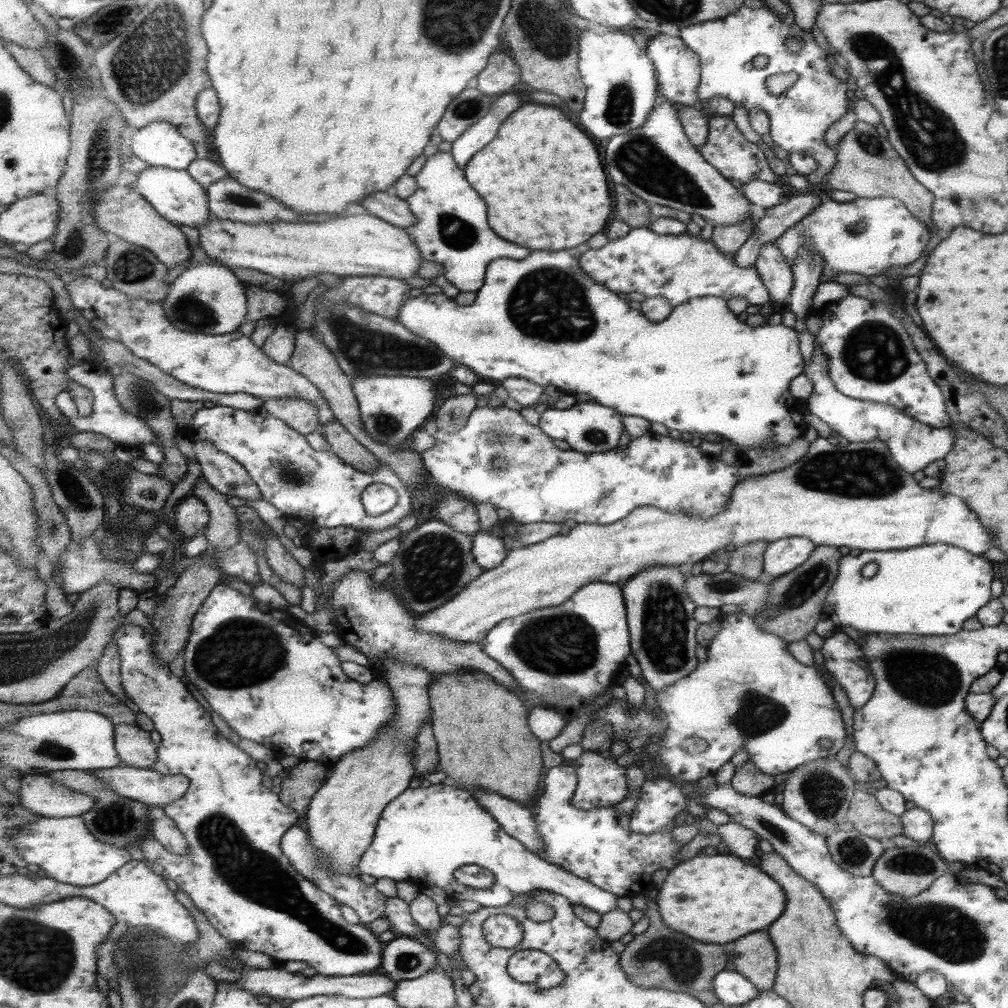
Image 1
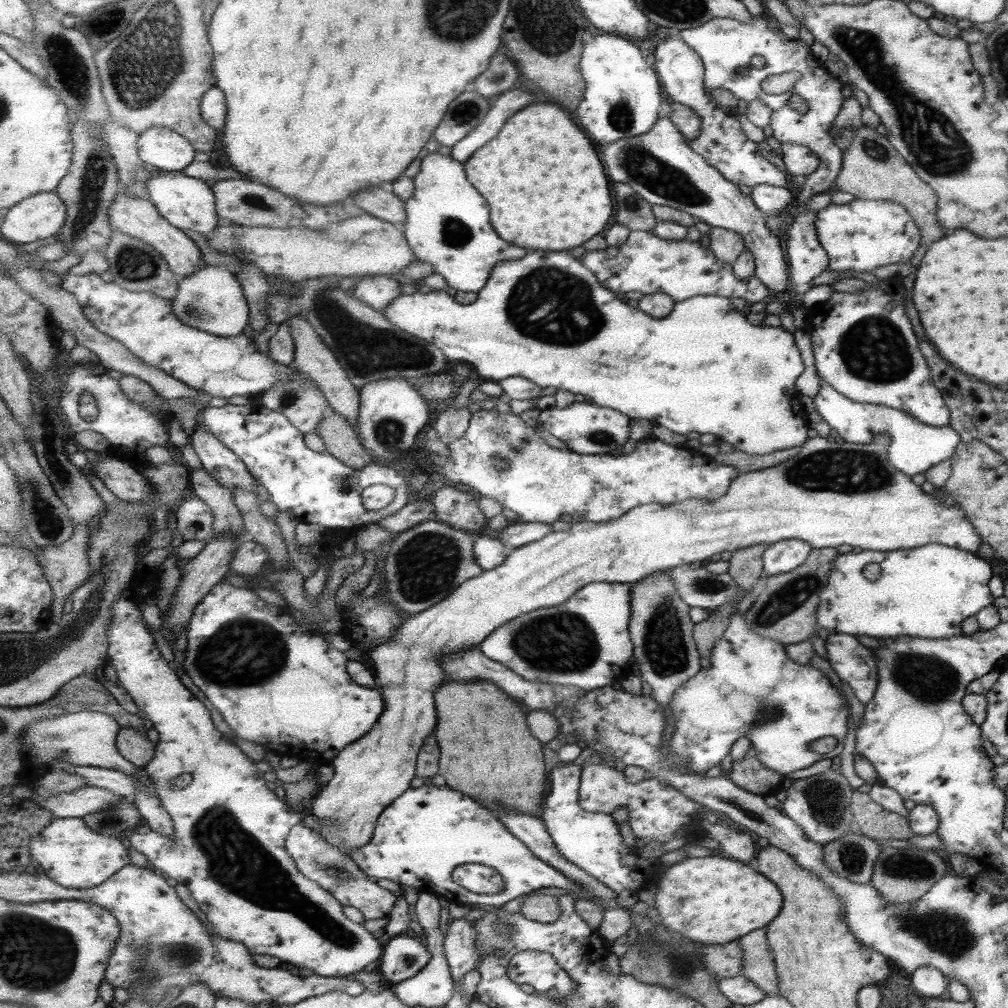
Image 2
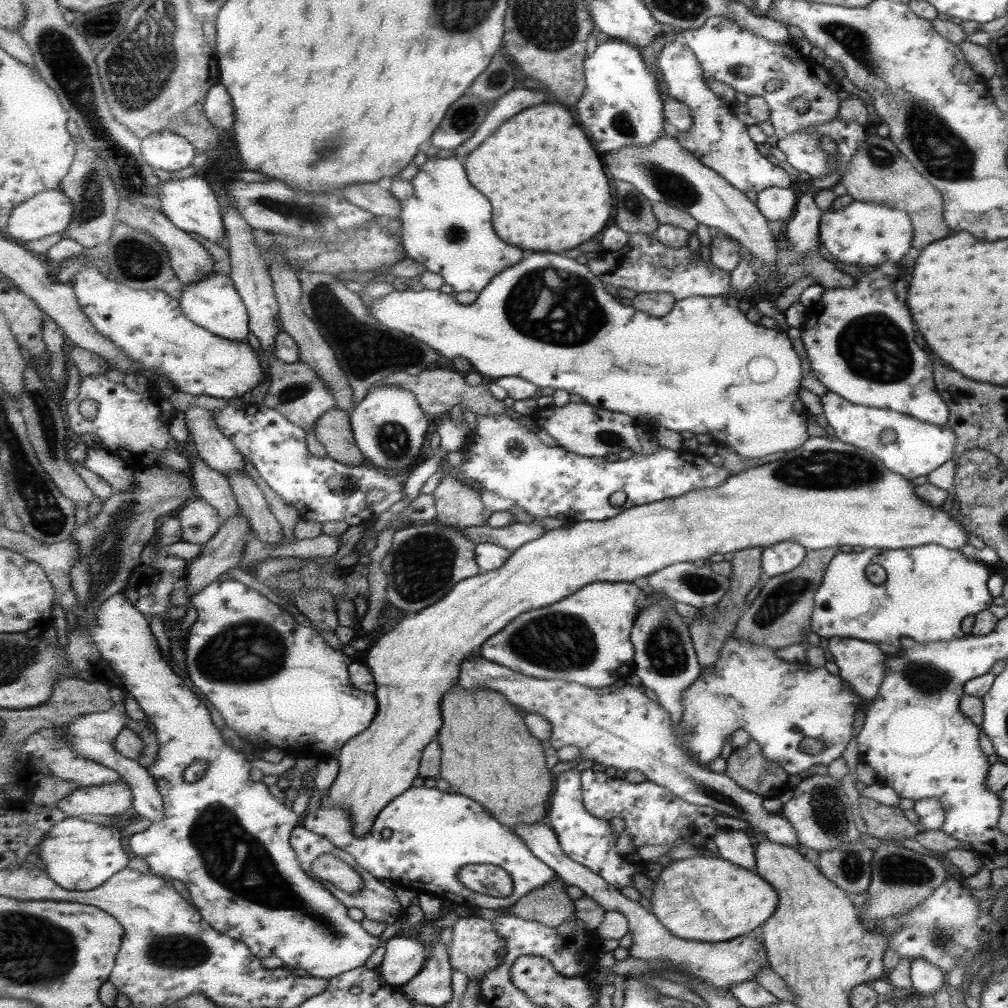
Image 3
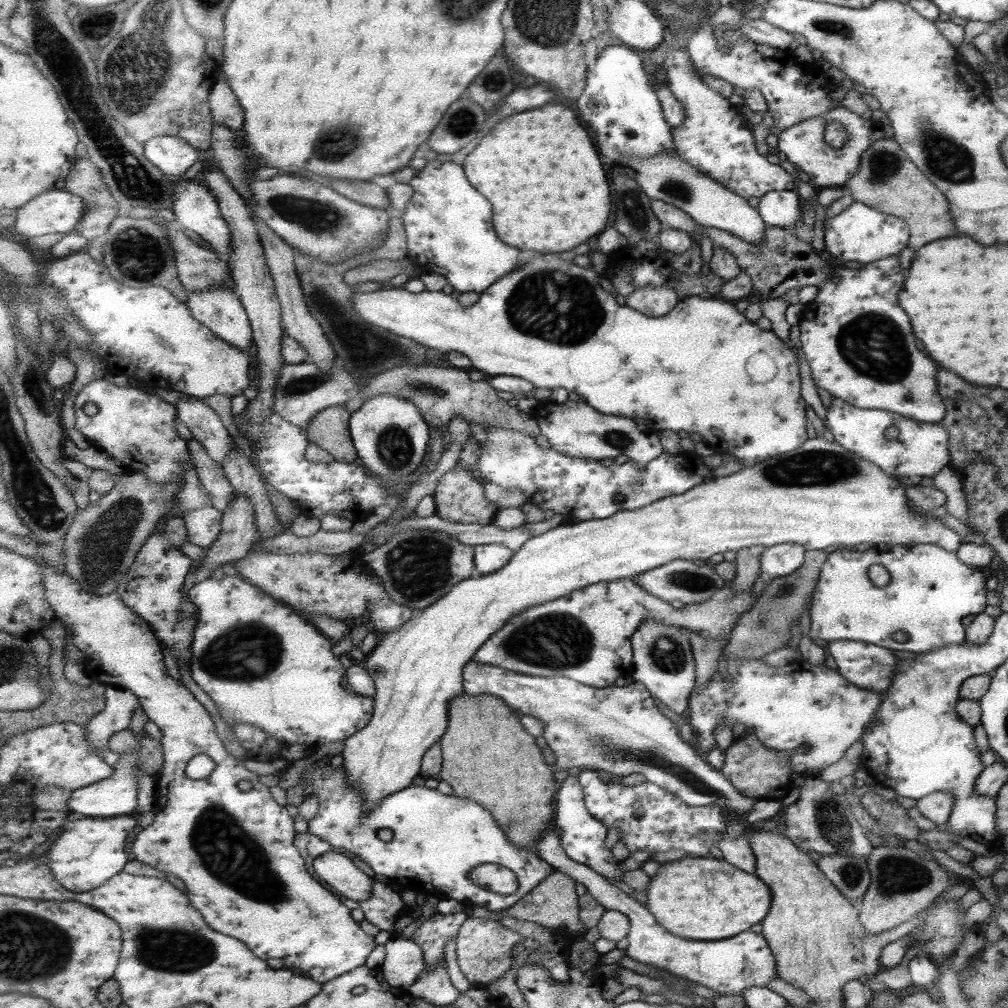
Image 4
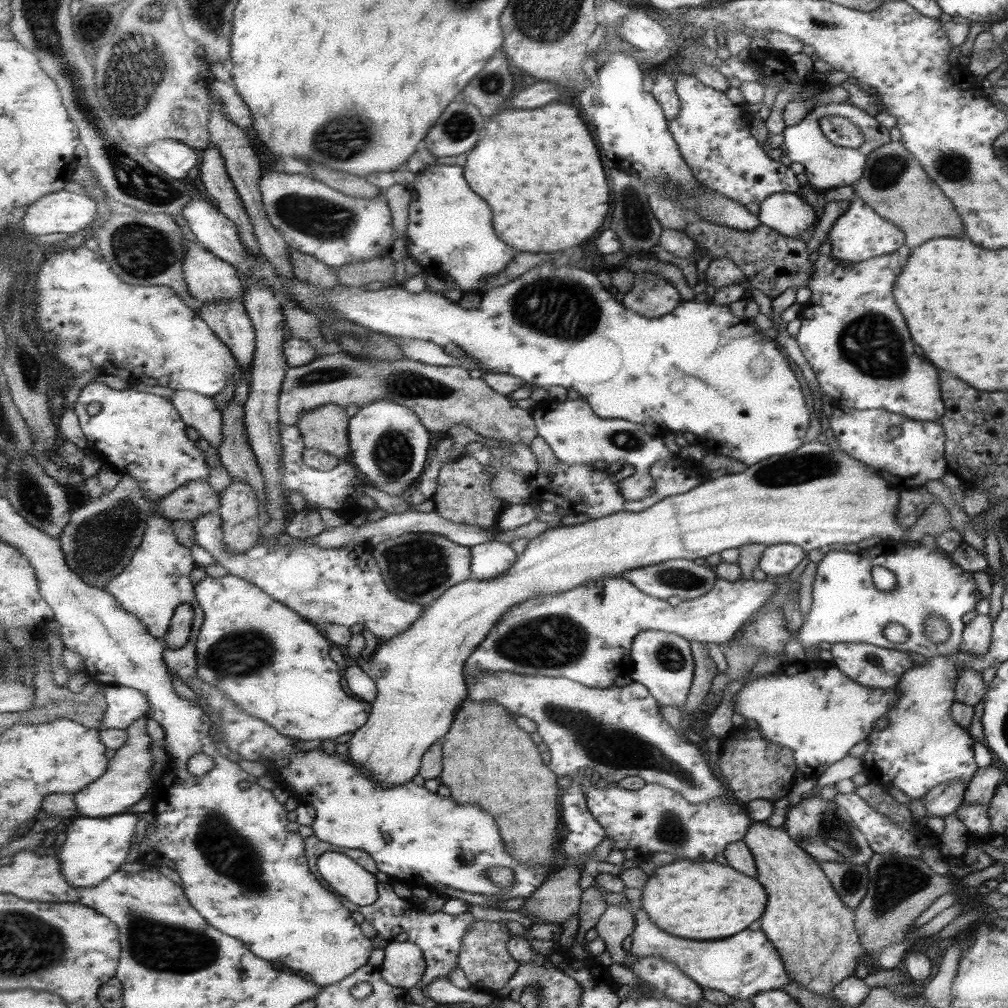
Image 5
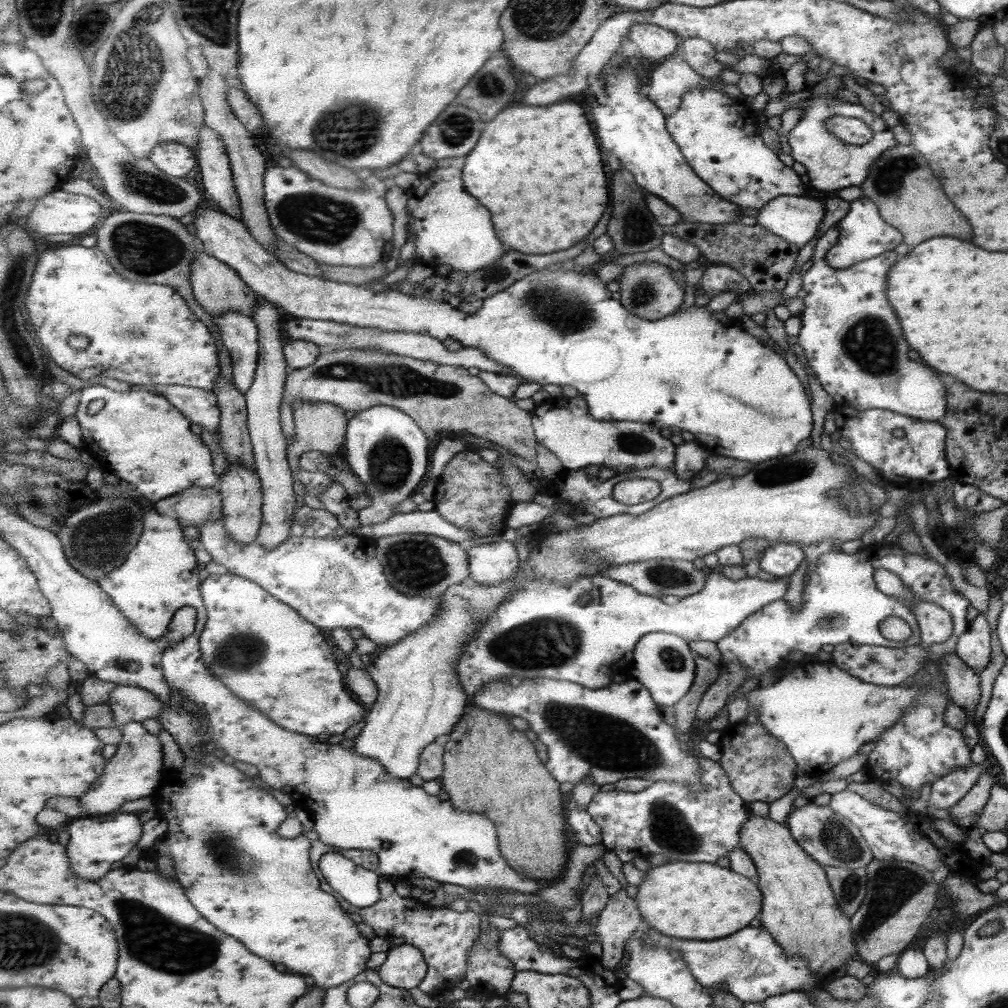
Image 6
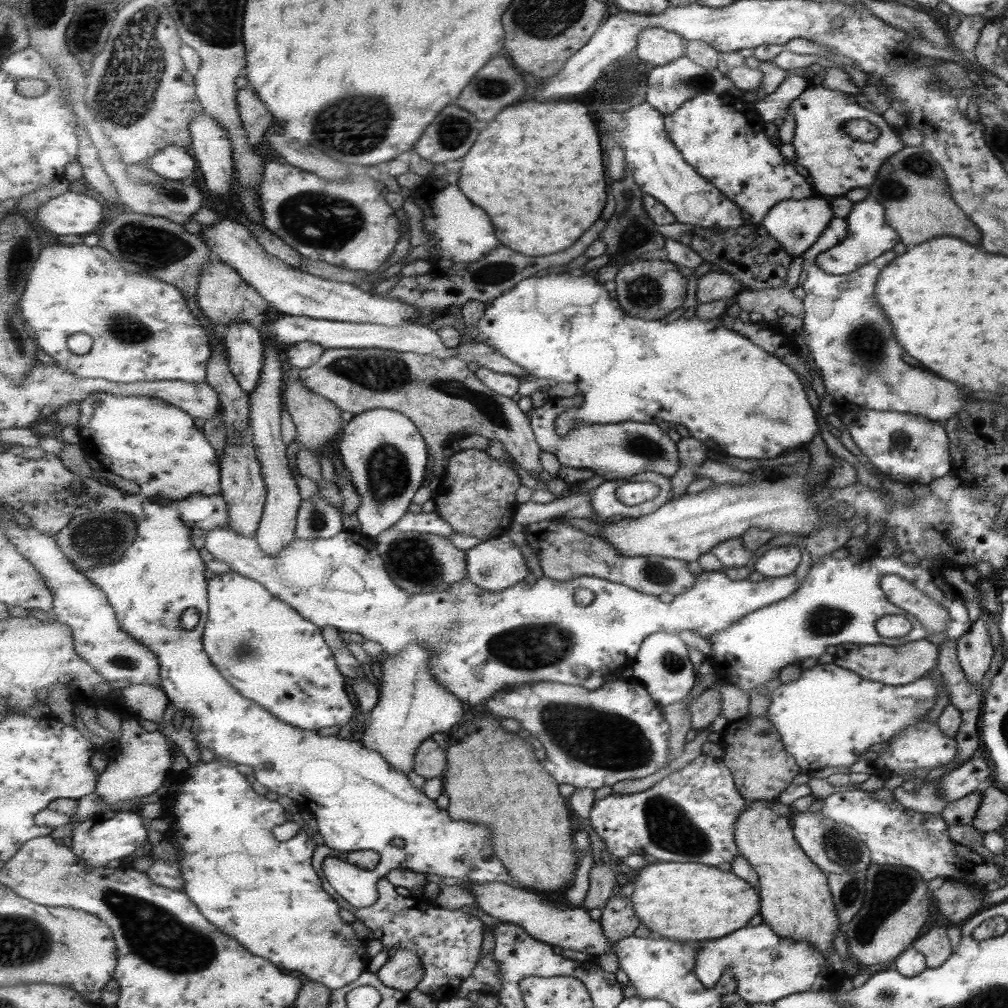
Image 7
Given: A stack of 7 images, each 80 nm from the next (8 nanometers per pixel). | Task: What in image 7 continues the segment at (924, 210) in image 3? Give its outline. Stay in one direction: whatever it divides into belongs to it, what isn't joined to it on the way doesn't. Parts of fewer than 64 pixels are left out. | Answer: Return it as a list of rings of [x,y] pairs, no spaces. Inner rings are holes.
[[[903,146],[901,150],[892,154],[883,161],[883,168],[878,168],[875,182],[866,187],[869,199],[878,202],[884,210],[886,223],[901,238],[901,244],[919,244],[933,236],[955,236],[969,244],[979,244],[979,230],[967,220],[967,216],[961,212],[959,205],[951,200],[945,173],[942,168],[931,158],[931,155],[921,146]]]

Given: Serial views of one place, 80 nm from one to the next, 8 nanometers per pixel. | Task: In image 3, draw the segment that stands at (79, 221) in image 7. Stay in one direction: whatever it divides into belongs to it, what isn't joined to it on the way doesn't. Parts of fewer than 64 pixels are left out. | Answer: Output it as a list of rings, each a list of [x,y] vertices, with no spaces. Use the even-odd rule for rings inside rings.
[[[60,189],[40,192],[37,196],[26,200],[4,218],[4,229],[7,237],[19,240],[39,240],[51,234],[65,234],[74,218],[74,202]]]

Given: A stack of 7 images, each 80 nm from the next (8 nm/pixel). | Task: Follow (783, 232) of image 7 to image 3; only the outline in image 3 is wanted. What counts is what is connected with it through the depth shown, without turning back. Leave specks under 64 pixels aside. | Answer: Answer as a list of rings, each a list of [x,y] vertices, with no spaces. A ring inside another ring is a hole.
[[[769,187],[757,194],[756,203],[767,220],[781,220],[784,223],[795,212],[797,201],[789,188]]]

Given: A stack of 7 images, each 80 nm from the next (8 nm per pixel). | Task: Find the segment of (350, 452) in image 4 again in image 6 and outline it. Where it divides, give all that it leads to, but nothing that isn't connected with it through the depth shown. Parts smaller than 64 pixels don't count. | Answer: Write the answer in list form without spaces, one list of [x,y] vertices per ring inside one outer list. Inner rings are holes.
[[[295,401],[296,441],[288,445],[287,462],[292,473],[298,473],[302,454],[309,451],[321,451],[333,454],[341,450],[346,444],[349,418],[345,416],[345,410],[339,405],[325,401]]]

